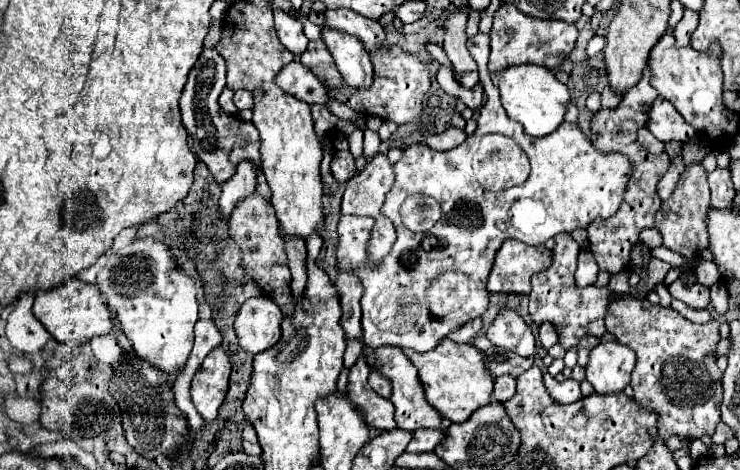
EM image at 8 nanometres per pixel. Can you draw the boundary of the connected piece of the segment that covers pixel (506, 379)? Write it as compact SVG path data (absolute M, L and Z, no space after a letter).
M501 376L495 380L495 390L493 390L493 400L505 402L515 394L515 384L517 380L513 376Z

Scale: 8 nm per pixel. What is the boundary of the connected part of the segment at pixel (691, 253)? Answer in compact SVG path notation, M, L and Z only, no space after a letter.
M701 164L685 166L685 172L681 174L679 182L675 184L673 194L661 204L657 212L655 226L663 236L663 246L683 254L689 258L689 264L681 268L681 272L693 272L695 266L701 260L701 250L707 248L707 208L709 208L709 186L707 186L707 172Z

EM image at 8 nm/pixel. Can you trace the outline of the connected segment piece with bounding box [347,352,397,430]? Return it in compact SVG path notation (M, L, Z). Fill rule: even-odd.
M363 352L361 358L357 358L353 368L349 370L349 384L347 384L349 398L353 398L351 402L357 402L359 410L363 412L365 422L369 426L379 428L379 430L395 430L397 428L397 422L393 418L395 408L393 408L391 400L381 398L377 392L371 390L371 386L367 384L369 372L371 372L371 368L369 368L365 352Z

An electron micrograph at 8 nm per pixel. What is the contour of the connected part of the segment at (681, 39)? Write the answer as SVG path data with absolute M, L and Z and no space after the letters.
M685 8L683 12L683 18L679 20L679 24L675 26L675 40L677 40L677 46L687 46L689 44L689 38L693 34L693 30L697 28L697 22L699 22L699 14L695 10L689 10Z

